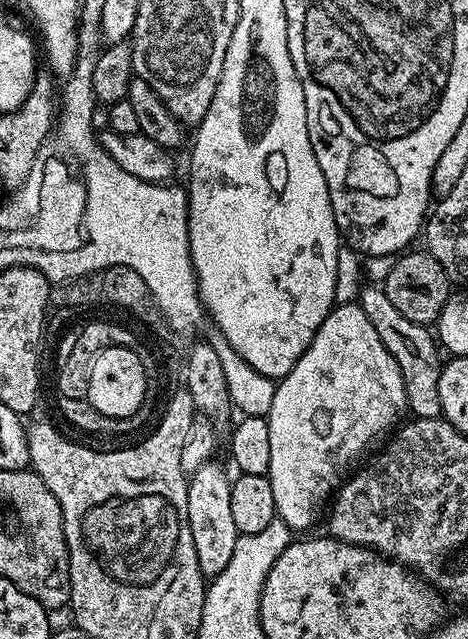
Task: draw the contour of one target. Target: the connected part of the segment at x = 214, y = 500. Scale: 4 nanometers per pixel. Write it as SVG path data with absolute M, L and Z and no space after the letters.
M217 462L199 466L188 477L187 518L191 522L191 539L195 542L195 554L199 557L201 572L207 578L217 576L231 562L238 538L237 527L231 519L231 476Z

